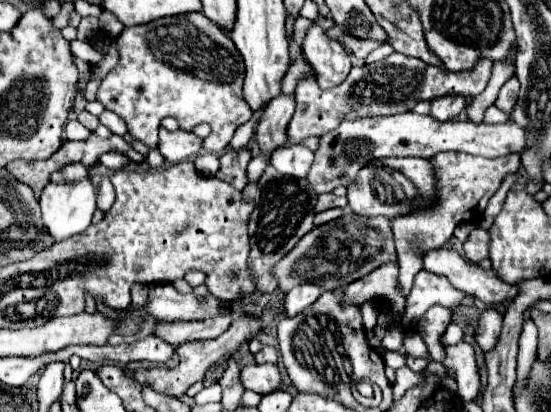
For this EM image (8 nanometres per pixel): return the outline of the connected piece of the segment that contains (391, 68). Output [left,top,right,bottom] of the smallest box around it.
[286,53,492,145]

